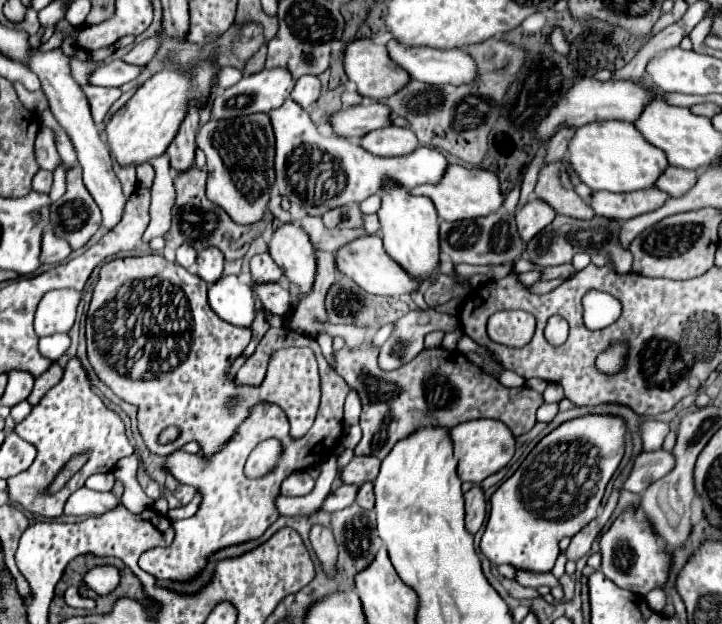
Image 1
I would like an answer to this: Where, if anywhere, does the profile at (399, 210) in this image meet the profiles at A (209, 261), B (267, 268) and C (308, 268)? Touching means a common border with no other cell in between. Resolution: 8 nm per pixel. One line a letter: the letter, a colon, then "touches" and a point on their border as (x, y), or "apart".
A: apart
B: apart
C: apart

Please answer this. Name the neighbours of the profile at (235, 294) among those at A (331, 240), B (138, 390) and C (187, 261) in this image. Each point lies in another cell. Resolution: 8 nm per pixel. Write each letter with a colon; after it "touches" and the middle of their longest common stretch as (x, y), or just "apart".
A: apart
B: touches (219, 315)
C: apart

